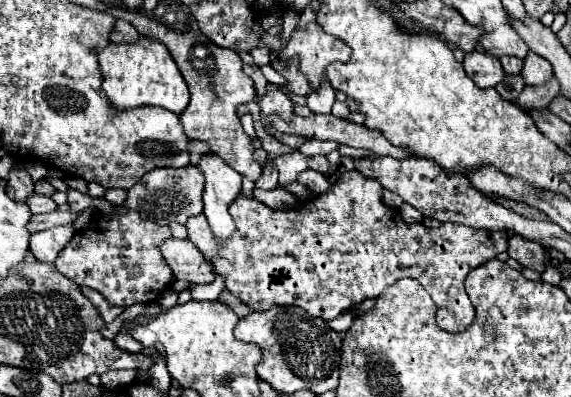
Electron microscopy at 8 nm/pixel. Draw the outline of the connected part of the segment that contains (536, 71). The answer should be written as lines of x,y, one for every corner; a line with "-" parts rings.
527,54
525,66
521,70
521,76
527,86
541,86
553,78
551,64
545,58
539,58
537,54

